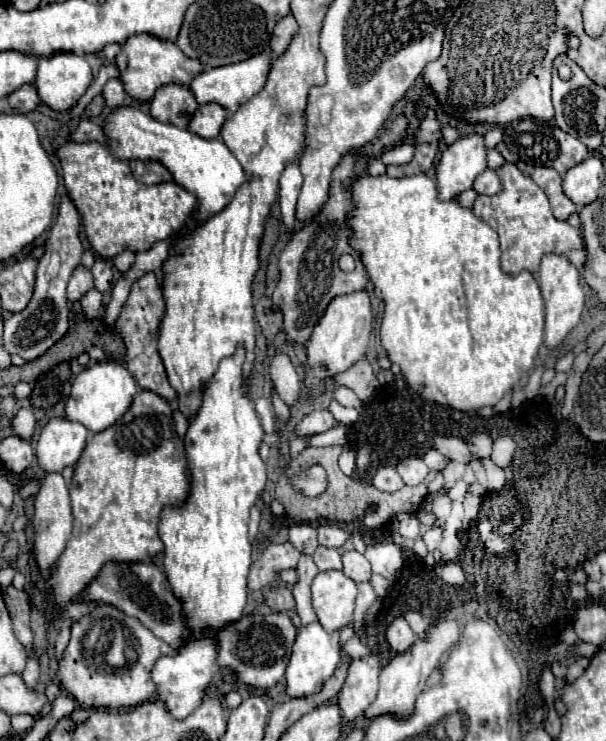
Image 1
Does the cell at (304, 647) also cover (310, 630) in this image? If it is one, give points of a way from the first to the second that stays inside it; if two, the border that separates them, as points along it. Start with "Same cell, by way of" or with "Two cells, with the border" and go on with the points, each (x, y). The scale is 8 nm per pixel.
Same cell, by way of (310, 638)

